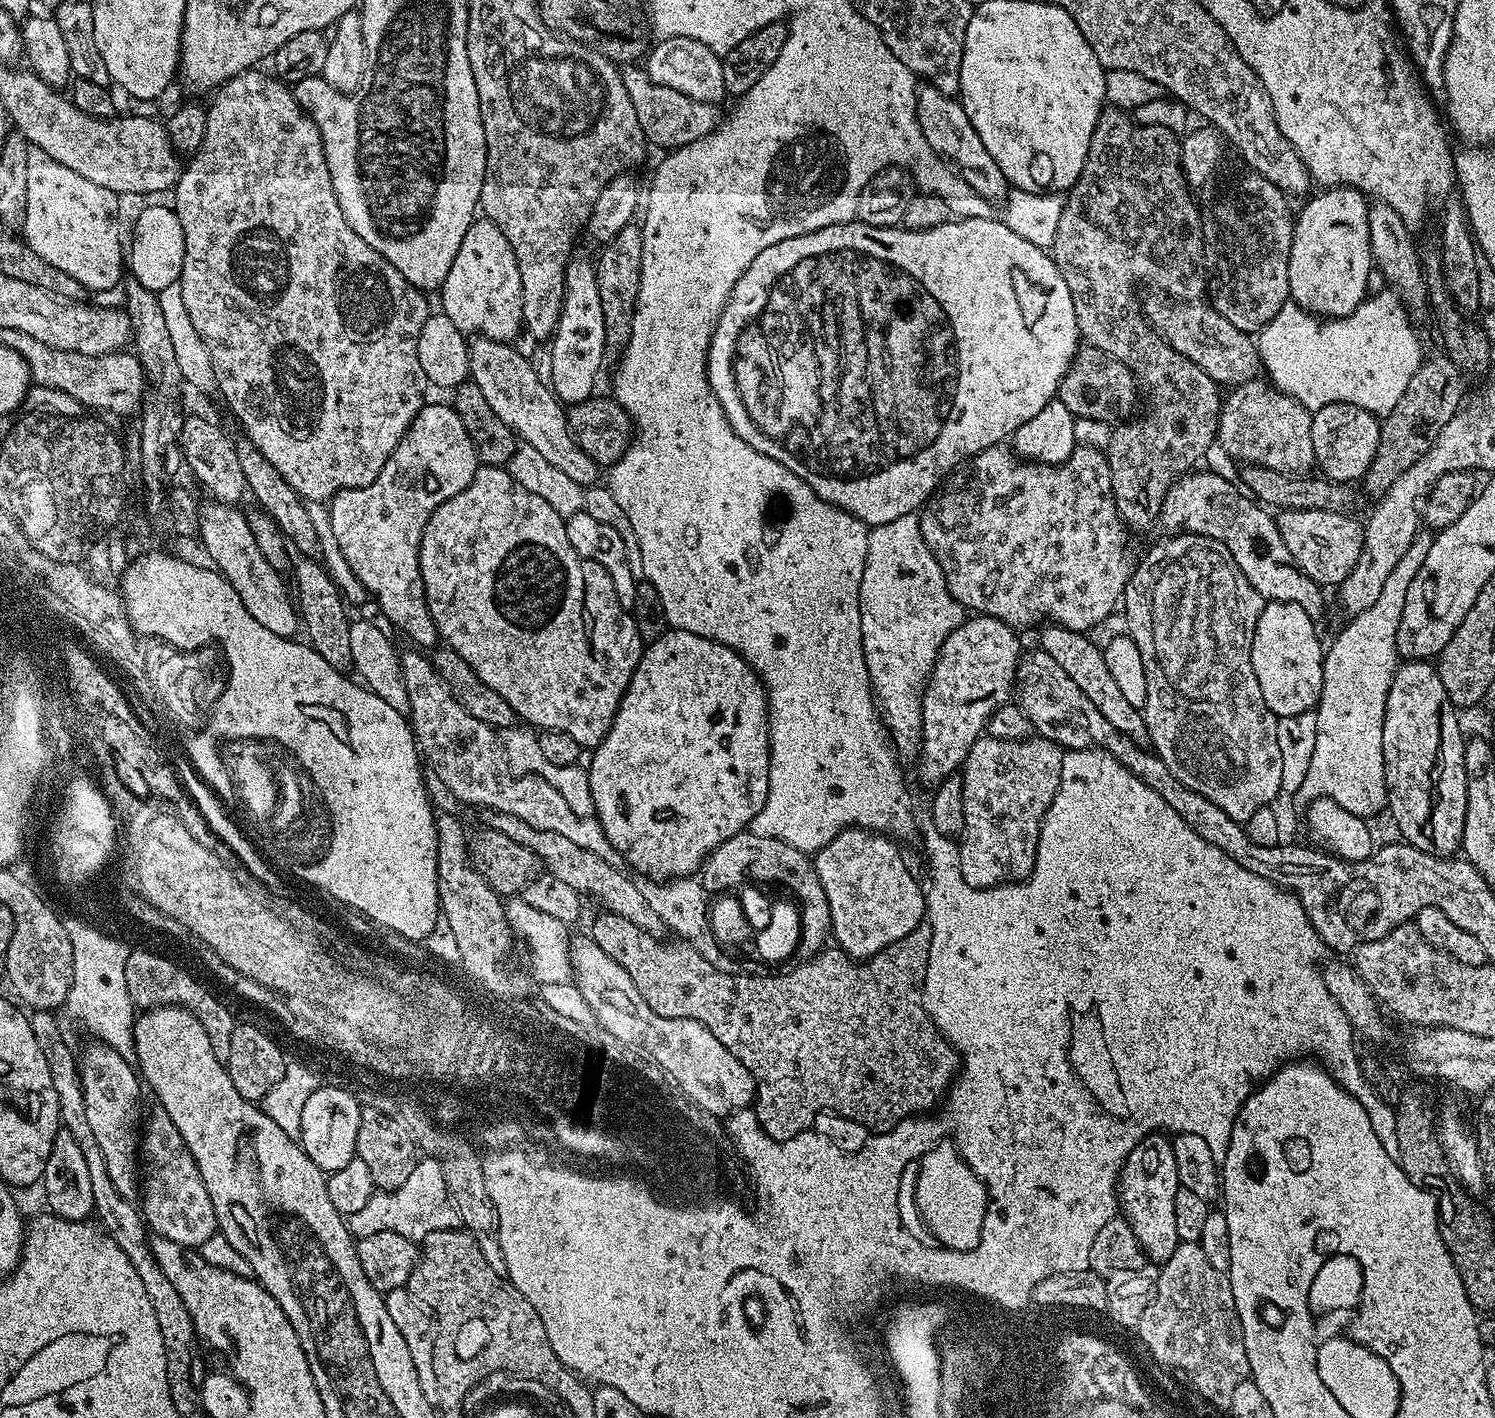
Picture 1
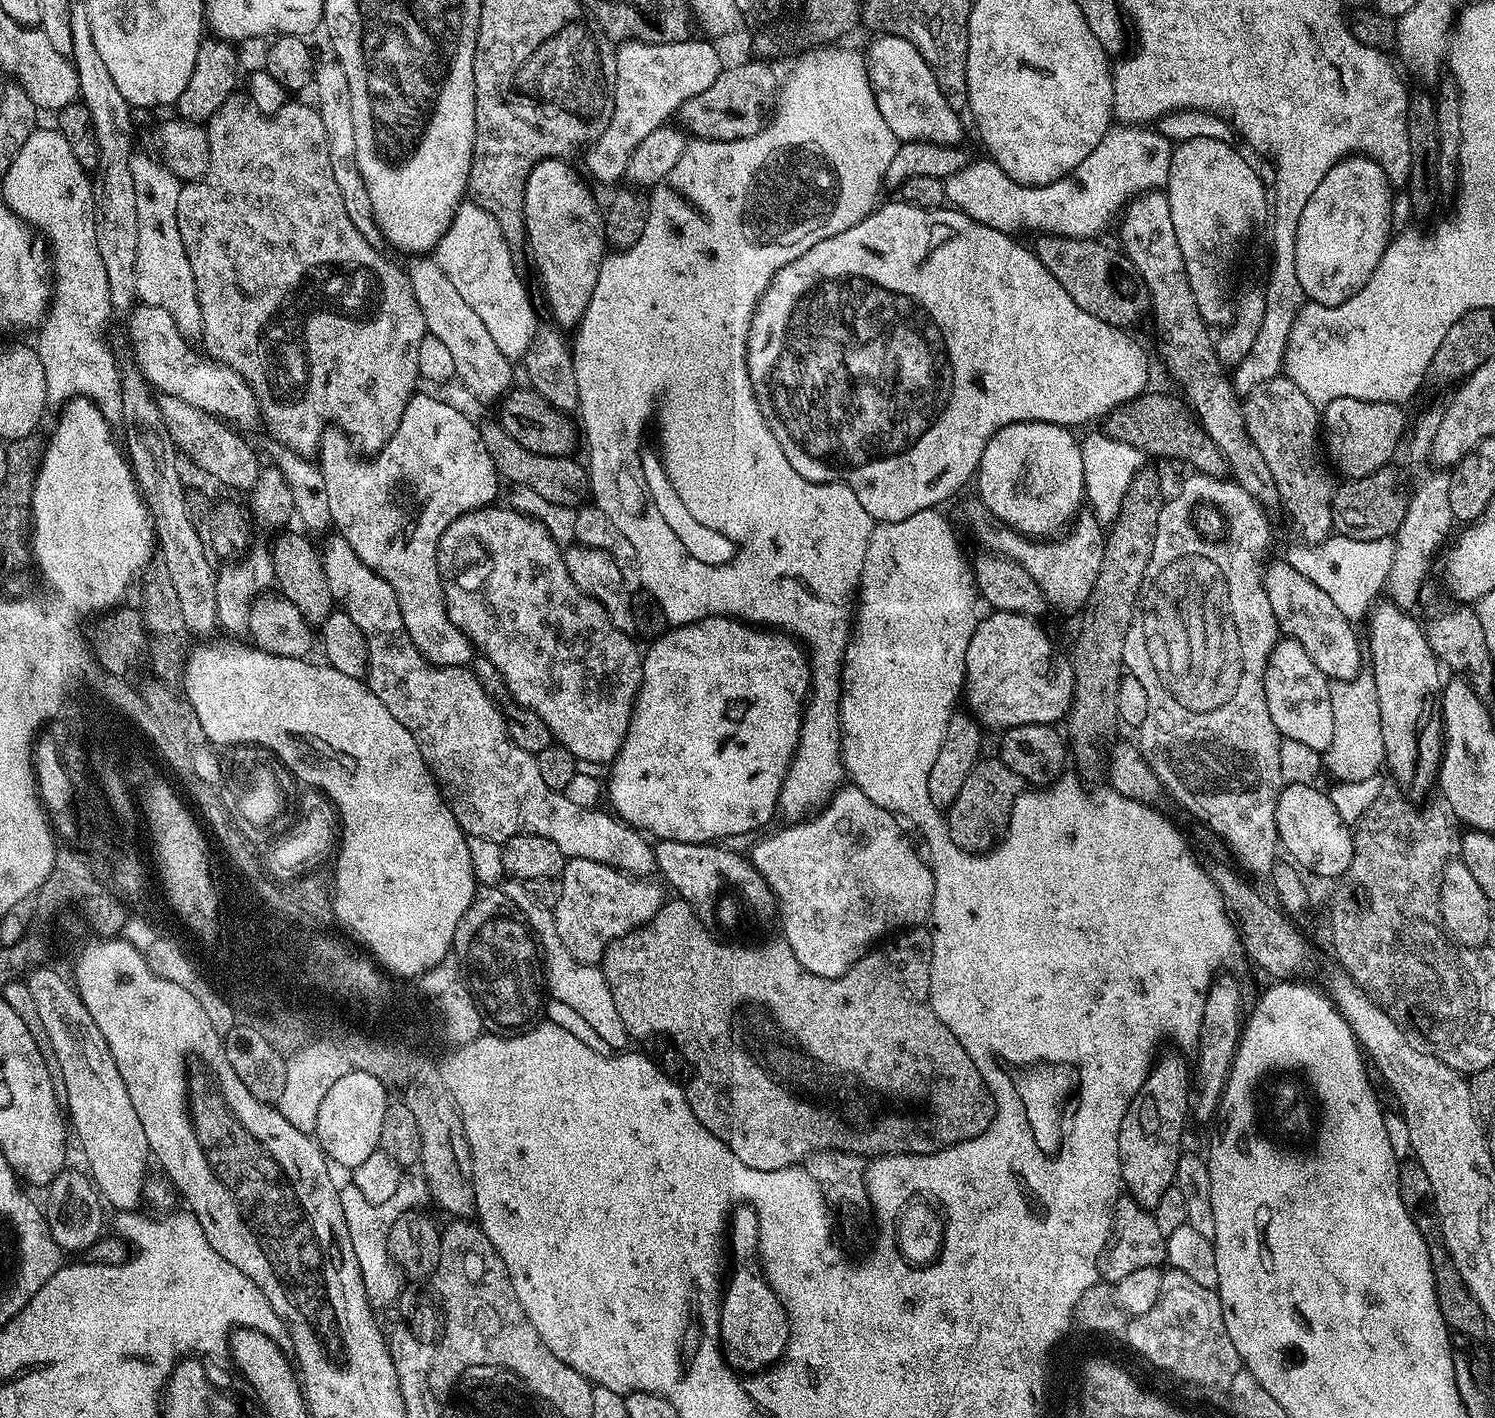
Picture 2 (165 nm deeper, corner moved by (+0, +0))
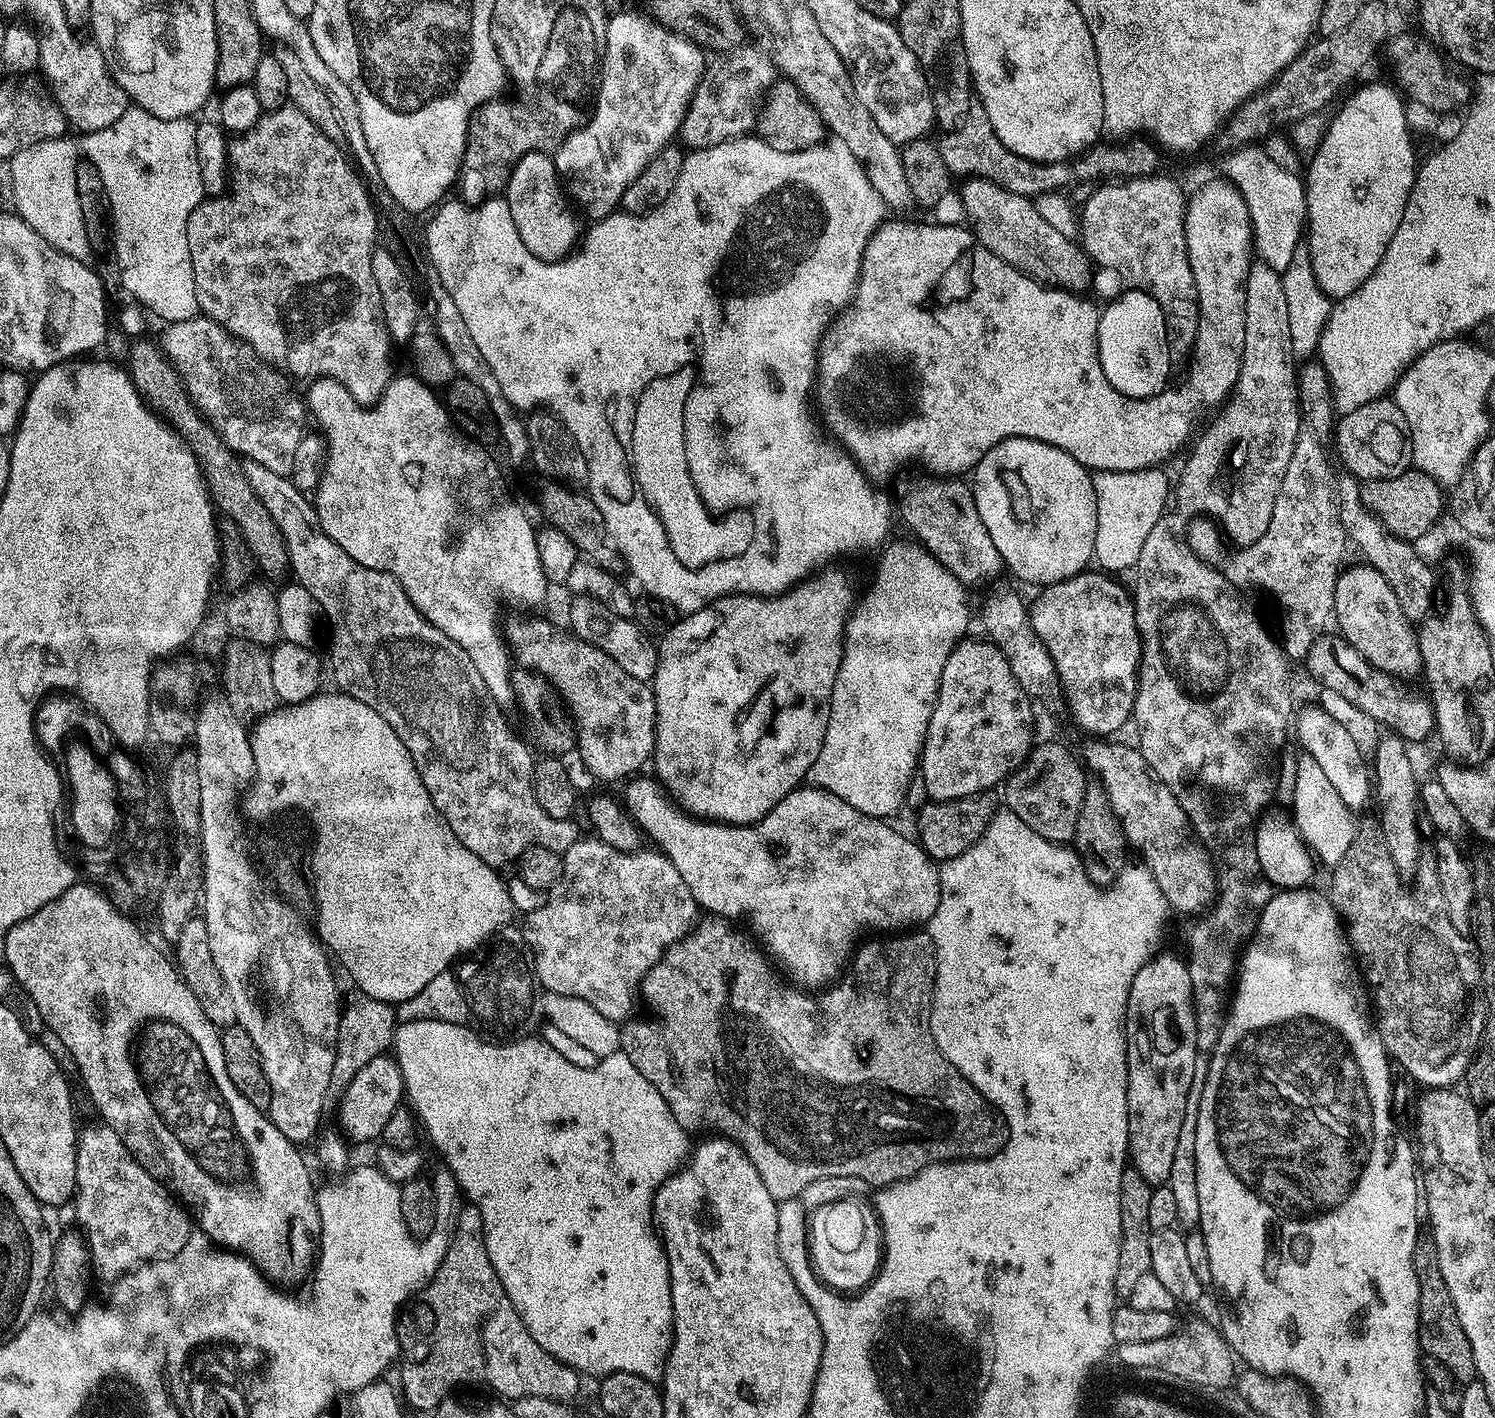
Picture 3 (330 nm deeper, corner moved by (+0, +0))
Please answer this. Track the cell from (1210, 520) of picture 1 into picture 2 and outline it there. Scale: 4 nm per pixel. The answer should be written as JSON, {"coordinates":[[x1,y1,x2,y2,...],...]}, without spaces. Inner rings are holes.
{"coordinates":[[1278,558,1272,565,1263,569,1264,589,1270,598,1270,606,1274,609,1274,618,1276,624,1280,627,1281,633,1287,639,1297,640,1301,646,1305,647,1306,654,1310,654,1314,666,1318,666,1318,670,1322,670,1322,674,1328,677,1329,681,1338,680,1355,680,1362,671,1360,665,1360,646,1362,650,1362,640,1356,637,1357,630,1354,624,1347,620,1338,607,1334,606,1333,599,1320,590,1314,582,1310,582,1303,574,1298,574,1284,558]]}

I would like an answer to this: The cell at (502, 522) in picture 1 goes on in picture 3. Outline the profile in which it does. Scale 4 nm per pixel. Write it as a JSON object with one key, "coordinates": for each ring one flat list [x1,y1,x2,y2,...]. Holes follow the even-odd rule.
{"coordinates":[[516,620,506,628,506,643,515,663,541,676,560,697,572,723,576,725,576,752,592,776,600,780,627,781,652,759,656,751,656,699,649,681,626,674,610,654,574,635,572,631,555,628,548,620]]}

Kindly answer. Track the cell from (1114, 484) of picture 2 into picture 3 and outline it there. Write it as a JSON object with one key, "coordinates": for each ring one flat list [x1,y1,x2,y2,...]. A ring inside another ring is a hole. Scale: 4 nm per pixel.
{"coordinates":[[1147,466,1132,471,1104,471,1097,472,1092,477,1092,485,1096,491,1096,505,1098,506,1098,526,1094,534,1094,560,1105,573,1120,574,1135,569,1138,558,1142,554,1142,546,1146,546,1146,537,1150,530,1164,515,1166,505,1170,500,1170,480,1168,476,1156,466]]}

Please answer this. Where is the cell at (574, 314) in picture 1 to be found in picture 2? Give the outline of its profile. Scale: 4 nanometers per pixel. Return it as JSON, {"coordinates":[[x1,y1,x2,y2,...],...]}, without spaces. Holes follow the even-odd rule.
{"coordinates":[[564,158,543,160,530,170,524,195,524,231,527,251,532,251,544,287,544,300,553,318,572,330,580,323,586,306,590,306,590,294,598,286,598,270,606,267,606,241,602,204,584,185,585,177,568,164]]}

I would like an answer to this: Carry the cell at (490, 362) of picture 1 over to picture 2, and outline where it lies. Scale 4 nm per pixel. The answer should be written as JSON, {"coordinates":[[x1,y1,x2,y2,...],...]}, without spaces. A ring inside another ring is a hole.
{"coordinates":[[412,258,406,264,408,281,414,290,415,301,422,310,425,331,449,349,453,357,456,380,463,383,470,393,482,402,499,401,513,385,511,359,502,354,487,333,482,318,454,290,450,278,436,265,432,258]]}

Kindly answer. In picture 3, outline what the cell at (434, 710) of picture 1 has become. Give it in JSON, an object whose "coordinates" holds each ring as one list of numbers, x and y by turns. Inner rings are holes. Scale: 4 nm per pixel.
{"coordinates":[[244,460,243,465,246,478,250,478,250,486,254,486,254,494,258,494,262,506,270,510,270,518,274,518,274,522,278,522,278,530,282,530,282,538,288,547,291,575,303,588,310,590,310,594,314,594,327,623,328,620,332,623,332,676,336,679,335,687,348,696,358,698,358,702,366,702,366,706,378,710,378,714,394,726,410,758,414,758,434,806,450,830,454,830,462,846,478,854,482,862,497,870,503,869,503,864,511,860,512,863,519,861,522,853,535,844,561,854,574,846,574,842,582,836,577,821,550,818,550,814,538,806,538,798,534,798,532,789,533,753,521,737,520,741,512,733,507,718,500,713,503,712,501,705,492,697,474,662,470,662,470,654,466,654,458,642,450,642,442,630,424,619,414,602,410,602,406,590,402,590,390,573,362,566,352,560,350,554,338,546,338,542,331,540,326,530,322,530,322,522,318,522,315,503,297,490,289,477,274,474,274,470,262,466,262,462]]}

